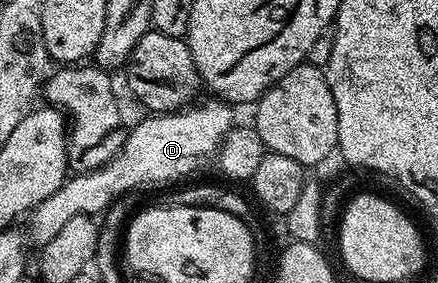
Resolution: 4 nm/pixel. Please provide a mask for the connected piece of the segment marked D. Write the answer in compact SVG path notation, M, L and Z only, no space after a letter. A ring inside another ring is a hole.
M217 98L209 99L177 112L147 115L147 120L140 121L135 128L131 127L126 133L124 146L114 155L116 162L109 166L112 170L118 168L118 190L114 192L125 197L141 184L166 184L169 180L182 180L200 171L210 159L213 161L236 122L235 109L231 105Z

